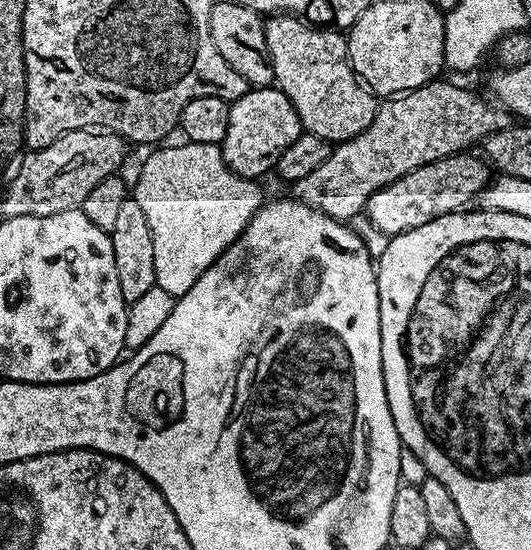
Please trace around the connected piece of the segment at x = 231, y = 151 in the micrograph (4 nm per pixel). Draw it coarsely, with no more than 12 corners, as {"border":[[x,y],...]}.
{"border":[[277,86],[230,103],[222,156],[261,180],[303,134]]}

